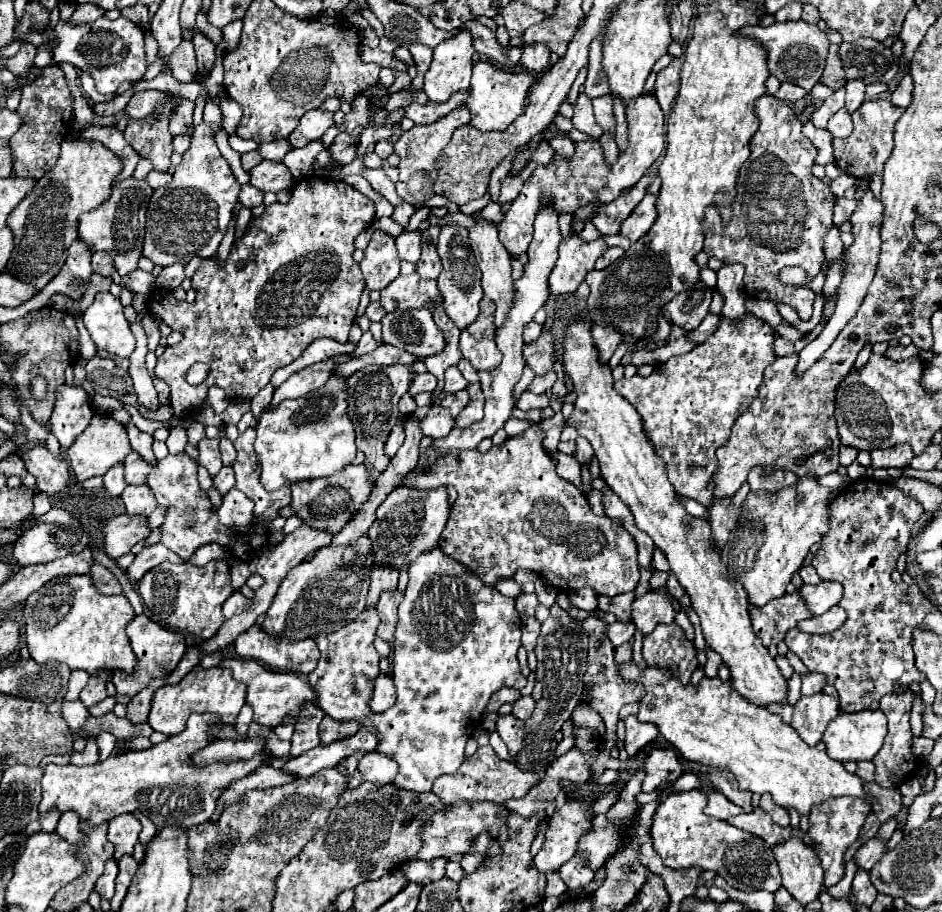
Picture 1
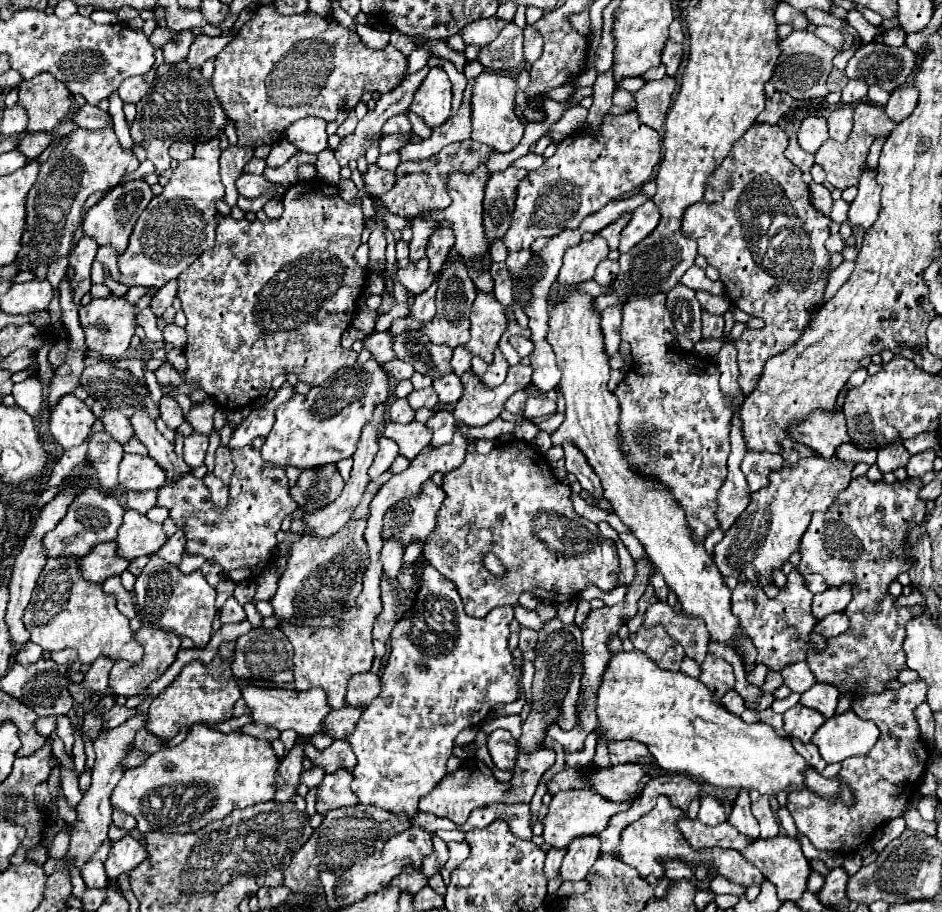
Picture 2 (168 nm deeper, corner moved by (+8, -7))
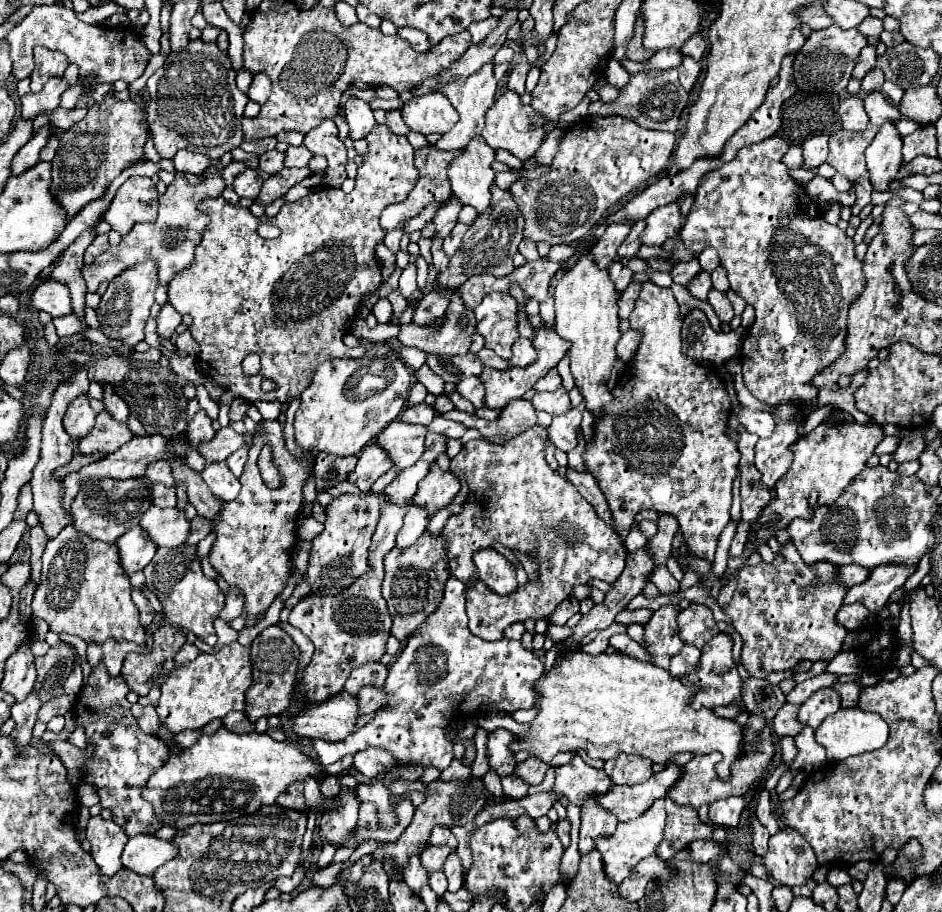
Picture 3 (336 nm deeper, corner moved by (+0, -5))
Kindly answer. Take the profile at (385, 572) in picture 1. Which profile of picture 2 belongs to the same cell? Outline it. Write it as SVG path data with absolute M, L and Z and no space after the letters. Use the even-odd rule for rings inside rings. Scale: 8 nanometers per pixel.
M388 537L382 547L382 565L388 577L396 577L402 567L402 557L404 557L404 547L398 537Z

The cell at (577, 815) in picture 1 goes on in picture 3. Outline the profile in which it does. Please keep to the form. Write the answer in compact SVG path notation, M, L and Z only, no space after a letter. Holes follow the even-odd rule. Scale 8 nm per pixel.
M668 765L664 771L654 773L646 783L632 785L632 787L616 785L596 801L606 811L616 815L618 821L632 821L644 811L648 811L652 801L666 797L666 791L672 787L672 783L678 779L680 773L682 773L682 767Z

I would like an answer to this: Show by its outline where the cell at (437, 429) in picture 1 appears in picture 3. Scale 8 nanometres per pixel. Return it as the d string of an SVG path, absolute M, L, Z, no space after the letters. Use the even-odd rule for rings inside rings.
M396 419L396 423L390 423L380 433L380 439L376 439L376 443L390 453L390 459L398 469L406 469L412 467L420 455L424 455L426 433L428 429L424 425L404 423Z

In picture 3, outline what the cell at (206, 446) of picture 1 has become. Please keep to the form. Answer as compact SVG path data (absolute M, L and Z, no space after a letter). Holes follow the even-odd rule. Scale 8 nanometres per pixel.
M202 409L194 415L194 419L190 421L188 431L186 431L190 443L196 445L196 447L200 447L200 443L206 443L208 439L212 439L214 433L216 433L216 431L212 429L212 421L210 421L210 417L206 415L206 411L202 411Z

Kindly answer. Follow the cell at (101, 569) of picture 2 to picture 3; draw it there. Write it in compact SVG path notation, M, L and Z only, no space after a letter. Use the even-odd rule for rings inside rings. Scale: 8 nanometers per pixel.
M140 527L126 531L116 541L116 545L118 545L118 553L120 553L120 565L126 575L132 575L134 571L144 569L144 565L150 563L156 553L156 545L150 543L148 535Z

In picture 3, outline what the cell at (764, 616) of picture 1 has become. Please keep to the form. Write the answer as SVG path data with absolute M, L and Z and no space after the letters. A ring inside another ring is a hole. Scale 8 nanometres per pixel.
M792 543L780 549L772 565L760 563L740 571L734 599L724 613L744 641L742 665L752 677L768 677L772 671L792 671L806 659L812 663L830 663L836 657L846 629L834 617L848 589L838 585L834 575L836 565L824 561L806 565Z

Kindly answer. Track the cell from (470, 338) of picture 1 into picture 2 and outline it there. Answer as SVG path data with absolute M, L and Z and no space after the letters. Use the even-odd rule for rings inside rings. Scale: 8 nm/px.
M478 291L472 305L470 323L472 323L470 327L472 339L466 343L466 349L482 357L486 363L492 363L494 349L498 347L498 341L508 327L504 307L496 301L494 293Z

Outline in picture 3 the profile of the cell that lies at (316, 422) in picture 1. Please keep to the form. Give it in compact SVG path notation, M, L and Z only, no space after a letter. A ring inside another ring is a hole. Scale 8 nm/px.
M388 343L374 345L372 349L366 351L362 359L332 359L322 363L310 387L302 393L302 405L296 411L296 419L294 419L294 441L304 453L312 453L312 455L318 455L322 451L340 457L358 455L372 439L376 439L384 431L384 427L390 421L398 417L398 413L402 411L408 399L408 389L412 381L414 381L412 373L400 361L398 353L388 347Z

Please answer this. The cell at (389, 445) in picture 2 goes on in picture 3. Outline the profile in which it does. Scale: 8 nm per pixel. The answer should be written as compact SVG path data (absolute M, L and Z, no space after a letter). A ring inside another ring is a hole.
M372 443L372 445L364 447L362 455L358 457L356 469L348 475L348 481L356 483L362 491L370 491L372 483L380 475L384 475L388 469L392 469L392 459L388 459L388 455L384 455L384 449L380 449L380 445Z

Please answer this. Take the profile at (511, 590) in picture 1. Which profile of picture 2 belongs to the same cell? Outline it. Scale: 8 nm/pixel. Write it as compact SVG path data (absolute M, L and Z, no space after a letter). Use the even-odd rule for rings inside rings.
M516 605L514 609L514 617L520 623L520 627L532 629L532 631L540 631L542 629L542 619L536 615L536 611L526 611L520 605Z

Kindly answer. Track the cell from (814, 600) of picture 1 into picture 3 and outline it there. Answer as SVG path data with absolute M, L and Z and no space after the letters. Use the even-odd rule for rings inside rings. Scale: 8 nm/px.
M880 565L870 571L868 579L856 587L850 587L844 605L862 603L872 613L878 613L886 607L890 595L906 583L906 579L914 573L914 567L894 567L894 565Z

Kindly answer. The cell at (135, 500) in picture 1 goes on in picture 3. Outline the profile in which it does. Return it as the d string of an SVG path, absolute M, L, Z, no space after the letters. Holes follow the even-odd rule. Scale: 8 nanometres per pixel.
M156 483L152 487L152 503L156 507L174 507L176 505L176 487L166 487Z

